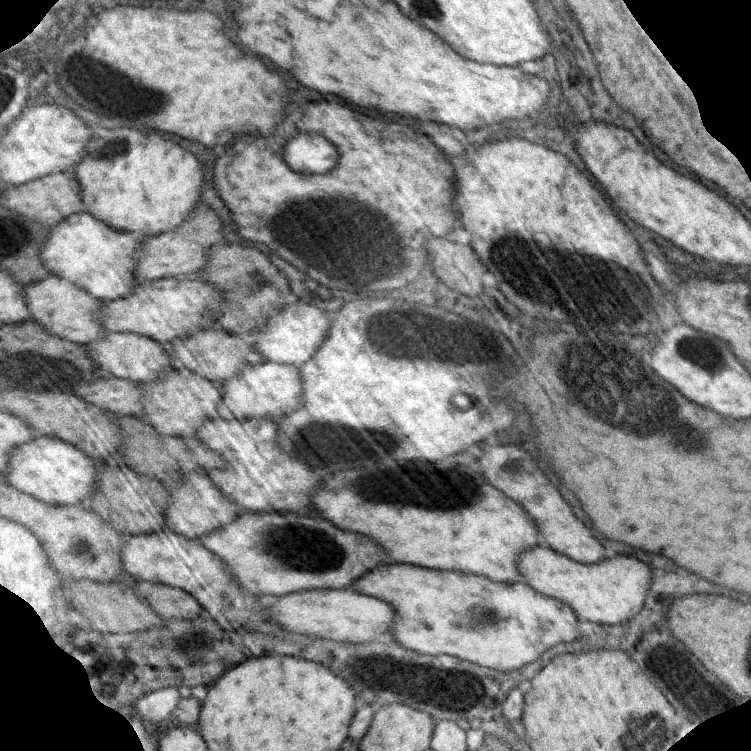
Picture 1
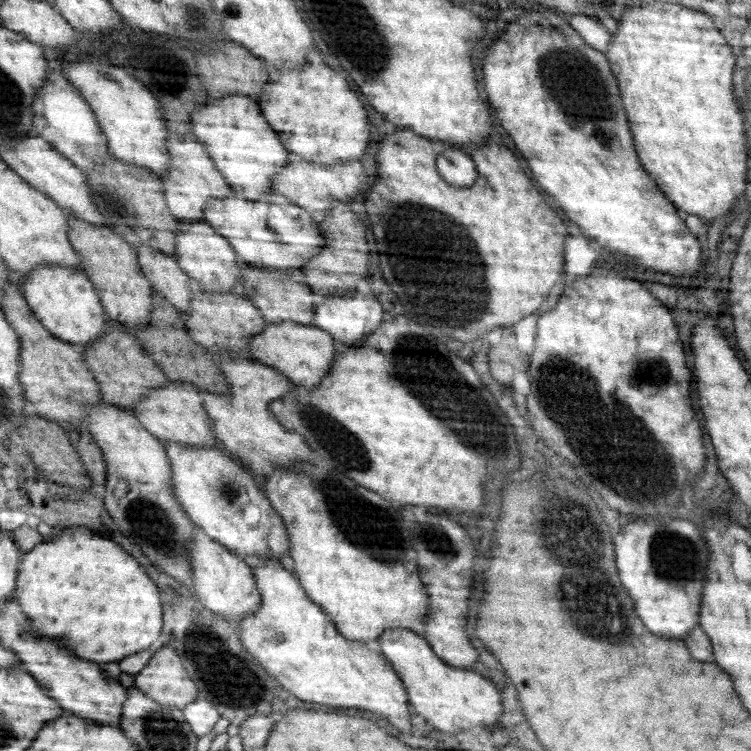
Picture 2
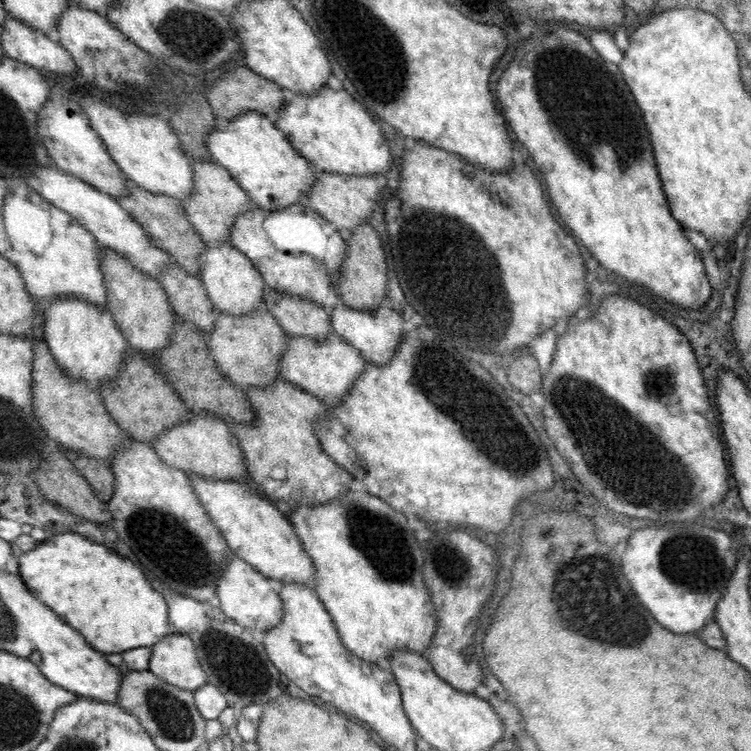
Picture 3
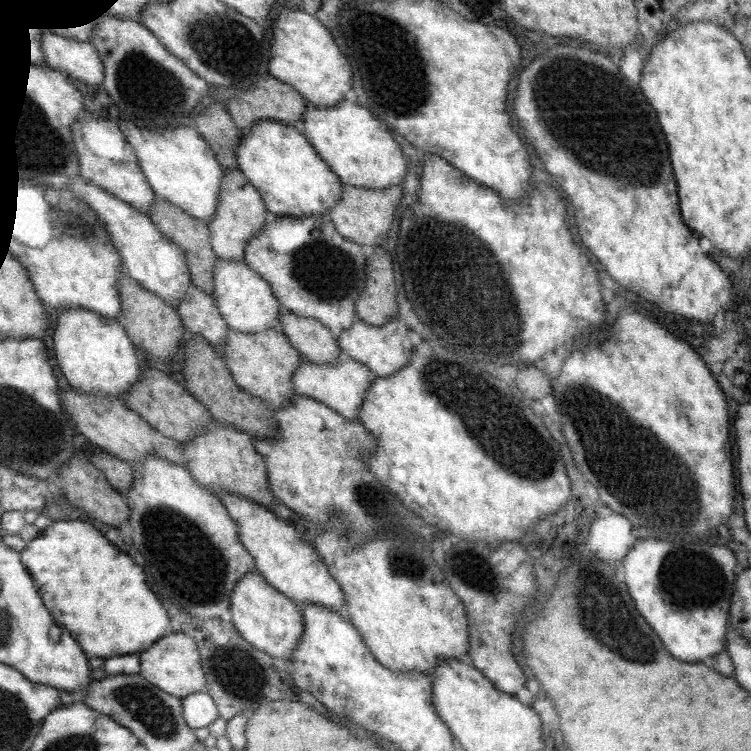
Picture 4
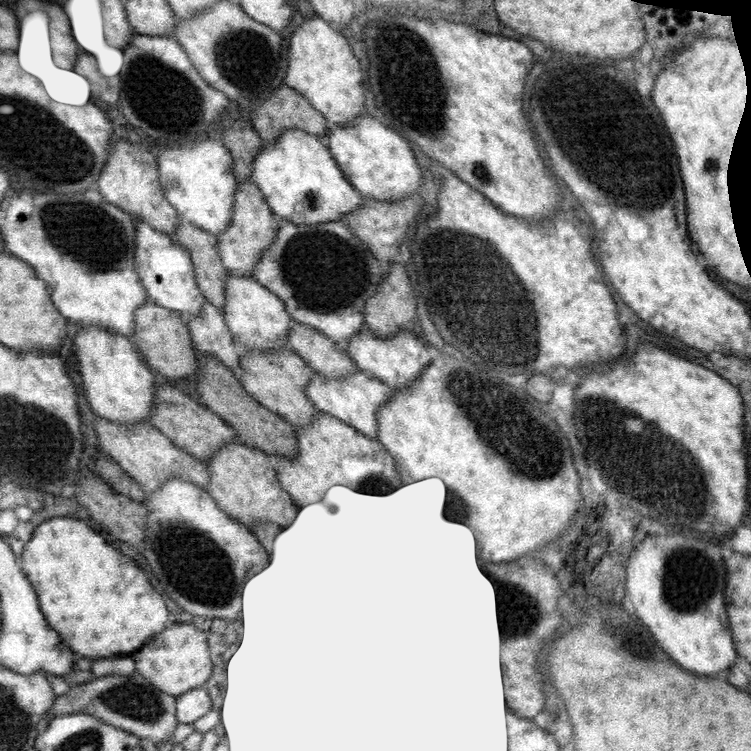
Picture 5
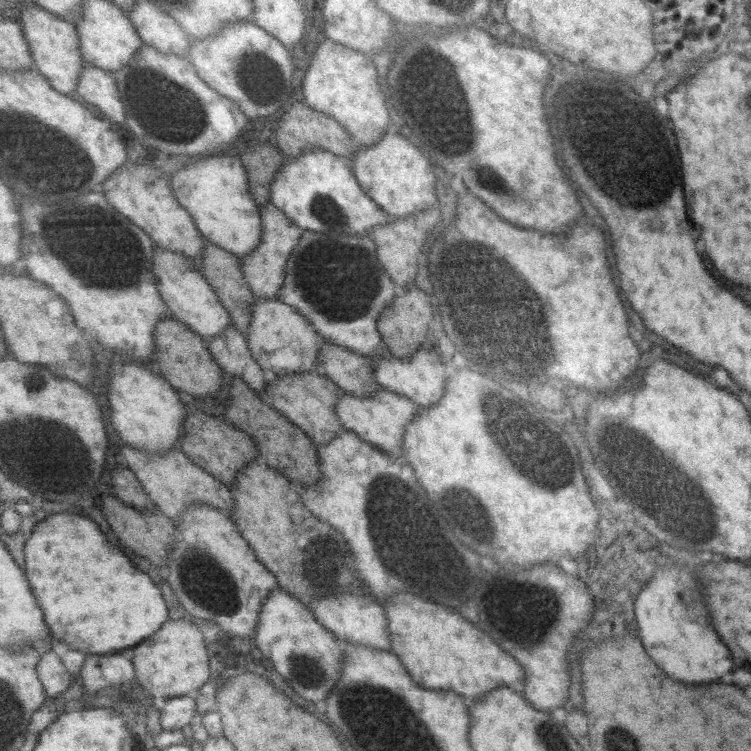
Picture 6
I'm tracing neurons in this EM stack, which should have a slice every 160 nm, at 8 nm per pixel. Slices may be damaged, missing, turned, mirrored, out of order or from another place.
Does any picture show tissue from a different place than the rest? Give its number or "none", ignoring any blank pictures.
none

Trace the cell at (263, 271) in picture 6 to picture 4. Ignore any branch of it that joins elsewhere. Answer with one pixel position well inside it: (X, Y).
(243, 215)

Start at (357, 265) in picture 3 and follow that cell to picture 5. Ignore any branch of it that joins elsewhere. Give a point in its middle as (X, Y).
(394, 307)

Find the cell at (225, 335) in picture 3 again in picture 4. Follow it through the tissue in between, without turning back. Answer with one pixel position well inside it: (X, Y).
(263, 363)

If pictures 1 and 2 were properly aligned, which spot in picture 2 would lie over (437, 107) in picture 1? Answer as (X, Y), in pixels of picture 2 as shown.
(575, 191)

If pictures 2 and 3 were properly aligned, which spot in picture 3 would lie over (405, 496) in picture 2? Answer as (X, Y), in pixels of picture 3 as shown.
(405, 500)

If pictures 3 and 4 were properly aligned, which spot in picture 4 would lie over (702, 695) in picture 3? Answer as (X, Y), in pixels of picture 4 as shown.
(699, 716)

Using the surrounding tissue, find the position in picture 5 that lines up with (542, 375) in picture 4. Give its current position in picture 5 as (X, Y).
(545, 374)

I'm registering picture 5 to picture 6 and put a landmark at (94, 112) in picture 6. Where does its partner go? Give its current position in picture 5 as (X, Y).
(104, 114)

